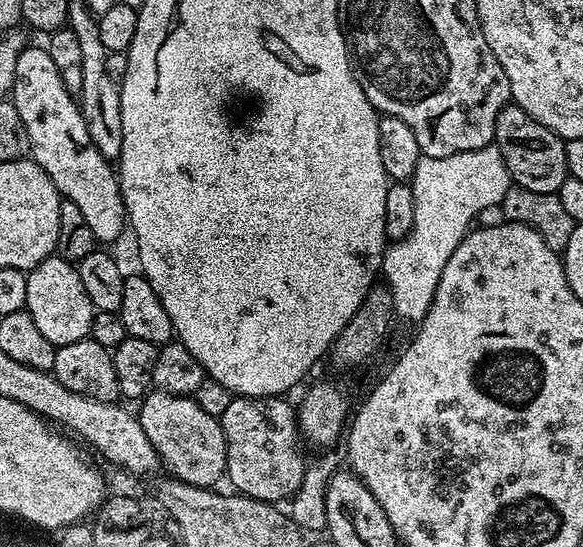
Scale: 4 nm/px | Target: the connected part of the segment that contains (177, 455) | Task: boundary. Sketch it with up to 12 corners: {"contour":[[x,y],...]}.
{"contour":[[148,391],[137,415],[162,467],[211,488],[224,479],[220,417],[190,395]]}

